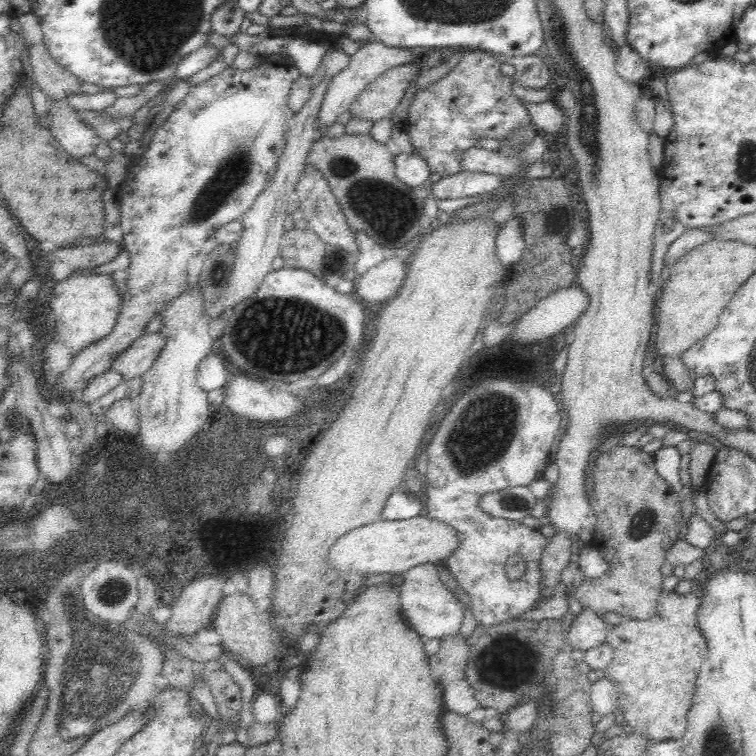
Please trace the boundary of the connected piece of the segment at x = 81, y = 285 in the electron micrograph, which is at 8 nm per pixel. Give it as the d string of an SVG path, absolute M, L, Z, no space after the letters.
M75 269L70 276L56 282L50 300L54 340L67 346L72 357L112 332L122 304L122 296L117 291L112 273L81 275L81 271Z

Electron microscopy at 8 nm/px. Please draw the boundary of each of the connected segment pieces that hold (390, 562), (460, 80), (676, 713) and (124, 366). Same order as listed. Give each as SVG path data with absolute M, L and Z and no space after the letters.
M424 514L407 520L372 522L350 530L340 536L340 540L328 552L326 565L336 568L338 572L360 572L365 574L402 574L414 566L430 562L436 566L442 565L458 548L460 539L458 531L436 519L430 519Z
M478 49L464 54L458 65L446 76L427 88L420 89L414 96L408 108L408 117L401 122L402 129L417 150L413 154L420 155L428 163L433 176L452 176L461 171L461 158L466 150L475 146L476 141L483 138L502 141L516 129L525 127L532 122L532 118L528 115L526 104L512 92L513 84L514 78L502 74L497 56Z
M662 592L656 612L647 619L623 619L617 625L609 626L606 640L613 648L613 658L605 669L605 677L617 688L618 706L625 721L634 730L643 733L649 742L676 740L686 732L686 712L692 706L696 692L696 676L700 664L707 658L707 642L696 626L696 611L700 606L697 592L678 595L676 592Z
M159 332L140 335L111 362L110 369L119 372L123 380L142 377L160 356L165 344L165 336Z

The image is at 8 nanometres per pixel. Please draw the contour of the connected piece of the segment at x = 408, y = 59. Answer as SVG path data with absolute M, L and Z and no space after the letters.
M368 40L356 54L351 56L349 66L344 68L342 72L338 72L338 75L330 80L331 84L328 84L328 88L324 93L324 102L322 106L320 106L320 112L318 112L316 129L320 128L320 126L331 126L334 124L342 113L349 110L352 102L354 102L366 86L376 80L380 74L396 66L415 63L418 60L418 56L414 55L410 49L388 47L378 40Z

